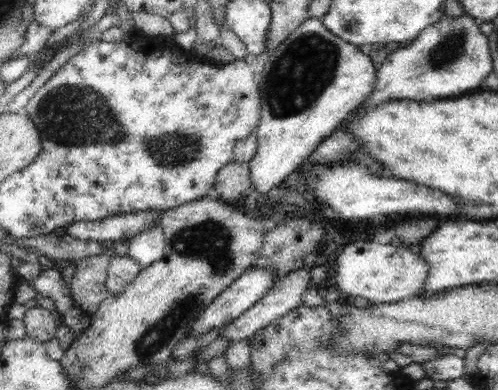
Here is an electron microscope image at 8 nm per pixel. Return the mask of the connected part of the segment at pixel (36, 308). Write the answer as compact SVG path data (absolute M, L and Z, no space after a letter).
M29 304L25 310L23 321L27 335L44 343L56 337L56 326L60 322L48 309L40 305Z

